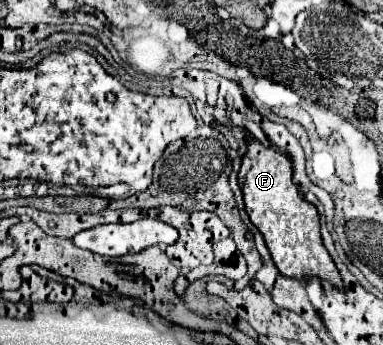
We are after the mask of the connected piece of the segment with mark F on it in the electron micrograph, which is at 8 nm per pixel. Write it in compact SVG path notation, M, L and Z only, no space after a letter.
M249 137L249 153L243 157L241 171L239 171L239 183L245 195L245 209L251 219L251 223L261 231L265 245L271 253L271 259L275 261L277 269L291 277L291 279L307 279L307 277L319 277L329 281L335 289L343 291L343 279L327 253L321 233L319 233L319 213L315 205L307 203L299 189L295 187L291 175L291 161L285 153L277 151L275 147L265 147L257 139Z

